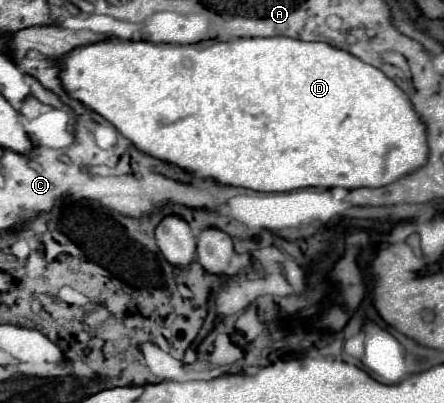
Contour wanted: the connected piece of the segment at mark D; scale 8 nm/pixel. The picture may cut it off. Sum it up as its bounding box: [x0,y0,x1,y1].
[60,37,428,193]

